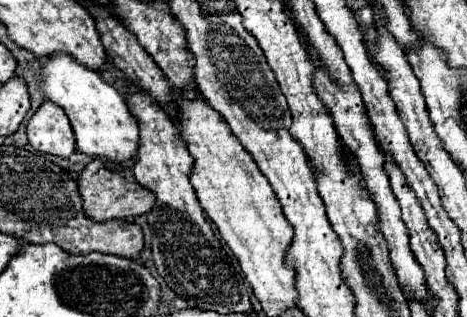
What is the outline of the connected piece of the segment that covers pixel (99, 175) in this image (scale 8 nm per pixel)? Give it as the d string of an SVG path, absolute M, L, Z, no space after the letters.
M93 159L79 177L79 193L83 197L85 213L95 221L109 221L109 219L131 219L147 213L153 207L153 191L145 189L139 183L127 181L121 171L113 171L103 167L101 159Z

